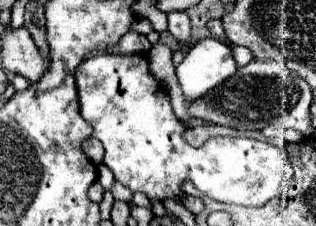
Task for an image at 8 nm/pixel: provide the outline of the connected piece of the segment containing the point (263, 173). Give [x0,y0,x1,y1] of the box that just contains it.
[76,55,290,207]

